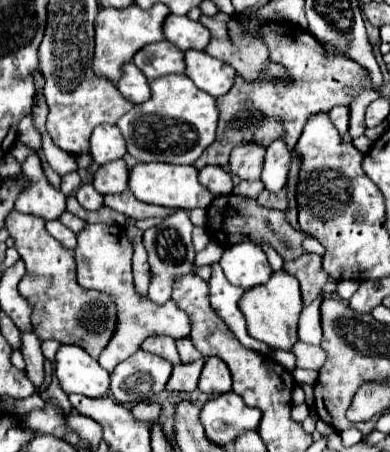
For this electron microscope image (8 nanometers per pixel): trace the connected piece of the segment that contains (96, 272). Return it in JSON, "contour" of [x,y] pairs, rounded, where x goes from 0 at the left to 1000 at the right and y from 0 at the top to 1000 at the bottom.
{"contour":[[[218,496],[208,513],[197,513],[197,624],[213,637],[238,637],[274,646],[295,659],[300,686],[305,686],[305,730],[295,730],[295,748],[274,761],[264,783],[254,788],[254,805],[290,827],[295,810],[315,801],[315,792],[331,792],[362,757],[387,743],[438,743],[449,752],[485,748],[485,704],[469,686],[449,677],[449,668],[428,668],[423,677],[397,677],[382,659],[356,659],[341,642],[341,602],[336,602],[336,566],[341,566],[341,540],[321,522],[321,504],[279,500],[279,496]]]}

